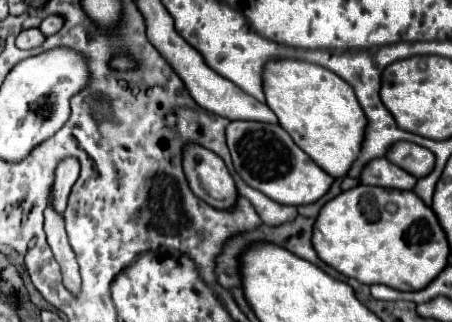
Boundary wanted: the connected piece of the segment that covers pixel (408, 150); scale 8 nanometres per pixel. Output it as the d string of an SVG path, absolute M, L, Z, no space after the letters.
M396 142L388 148L386 158L416 178L426 176L434 168L434 154L412 142Z

